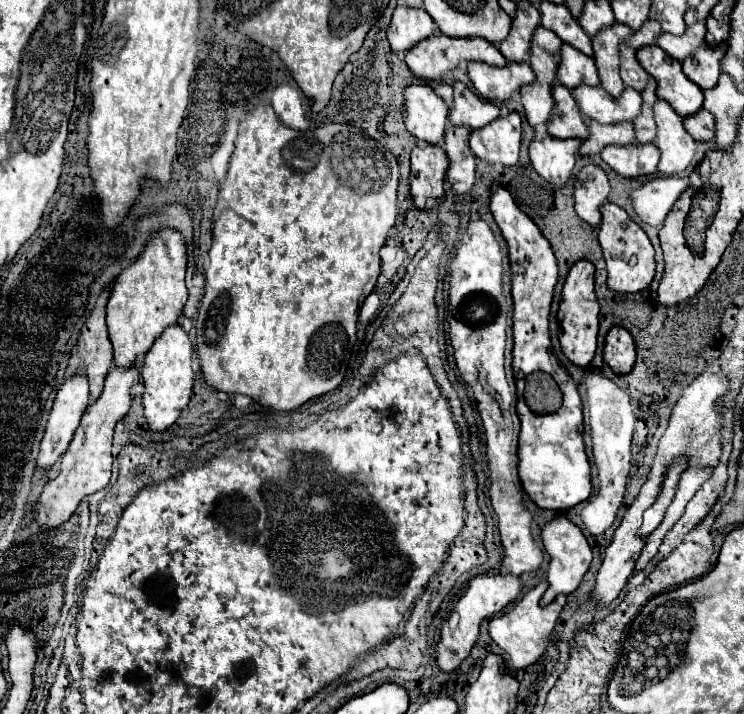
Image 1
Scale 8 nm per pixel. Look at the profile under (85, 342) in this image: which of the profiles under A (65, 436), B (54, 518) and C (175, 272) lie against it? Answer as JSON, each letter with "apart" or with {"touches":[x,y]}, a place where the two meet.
{"A":{"touches":[87,381]},"B":{"touches":[104,384]},"C":{"touches":[106,327]}}

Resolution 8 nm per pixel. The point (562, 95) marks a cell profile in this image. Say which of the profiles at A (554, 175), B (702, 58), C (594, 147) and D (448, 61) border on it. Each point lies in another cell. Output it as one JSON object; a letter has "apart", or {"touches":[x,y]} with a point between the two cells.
{"A":{"touches":[565,138]},"B":"apart","C":{"touches":[587,133]},"D":"apart"}

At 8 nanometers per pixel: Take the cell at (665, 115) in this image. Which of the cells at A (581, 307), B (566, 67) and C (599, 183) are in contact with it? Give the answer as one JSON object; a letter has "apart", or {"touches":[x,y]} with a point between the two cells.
{"A":"apart","B":"apart","C":"apart"}

